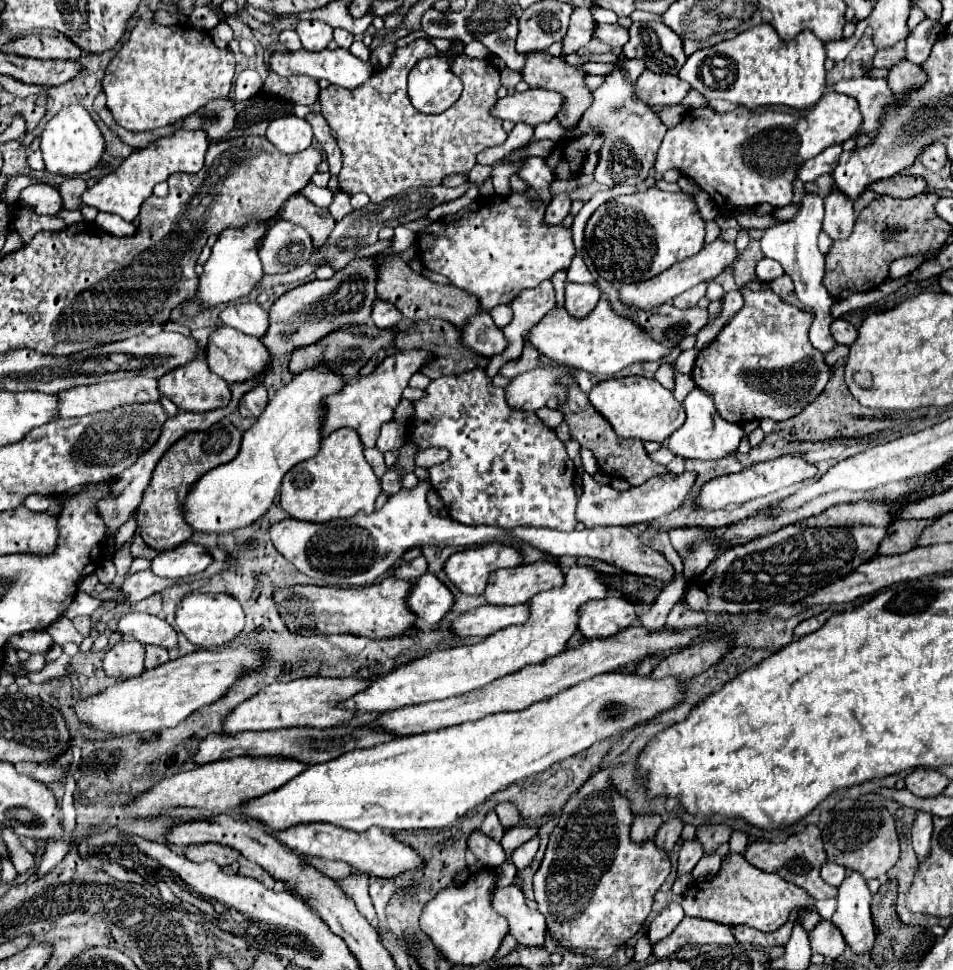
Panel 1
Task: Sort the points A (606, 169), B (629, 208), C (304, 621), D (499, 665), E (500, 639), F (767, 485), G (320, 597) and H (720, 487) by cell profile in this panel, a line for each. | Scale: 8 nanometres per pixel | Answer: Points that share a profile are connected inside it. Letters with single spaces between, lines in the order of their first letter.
A
B
C G
D E
F H

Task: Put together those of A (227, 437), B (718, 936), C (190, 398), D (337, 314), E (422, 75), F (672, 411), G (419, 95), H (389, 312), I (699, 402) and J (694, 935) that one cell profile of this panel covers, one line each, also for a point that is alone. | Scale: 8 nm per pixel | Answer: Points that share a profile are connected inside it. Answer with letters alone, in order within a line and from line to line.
A
B J
C
D
E G
F
H
I

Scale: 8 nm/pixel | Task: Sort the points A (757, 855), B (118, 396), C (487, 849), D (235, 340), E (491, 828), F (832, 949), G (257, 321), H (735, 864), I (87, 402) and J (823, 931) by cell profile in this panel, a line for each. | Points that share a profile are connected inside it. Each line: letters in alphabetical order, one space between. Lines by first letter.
A
B I
C
D
E
F J
G
H

